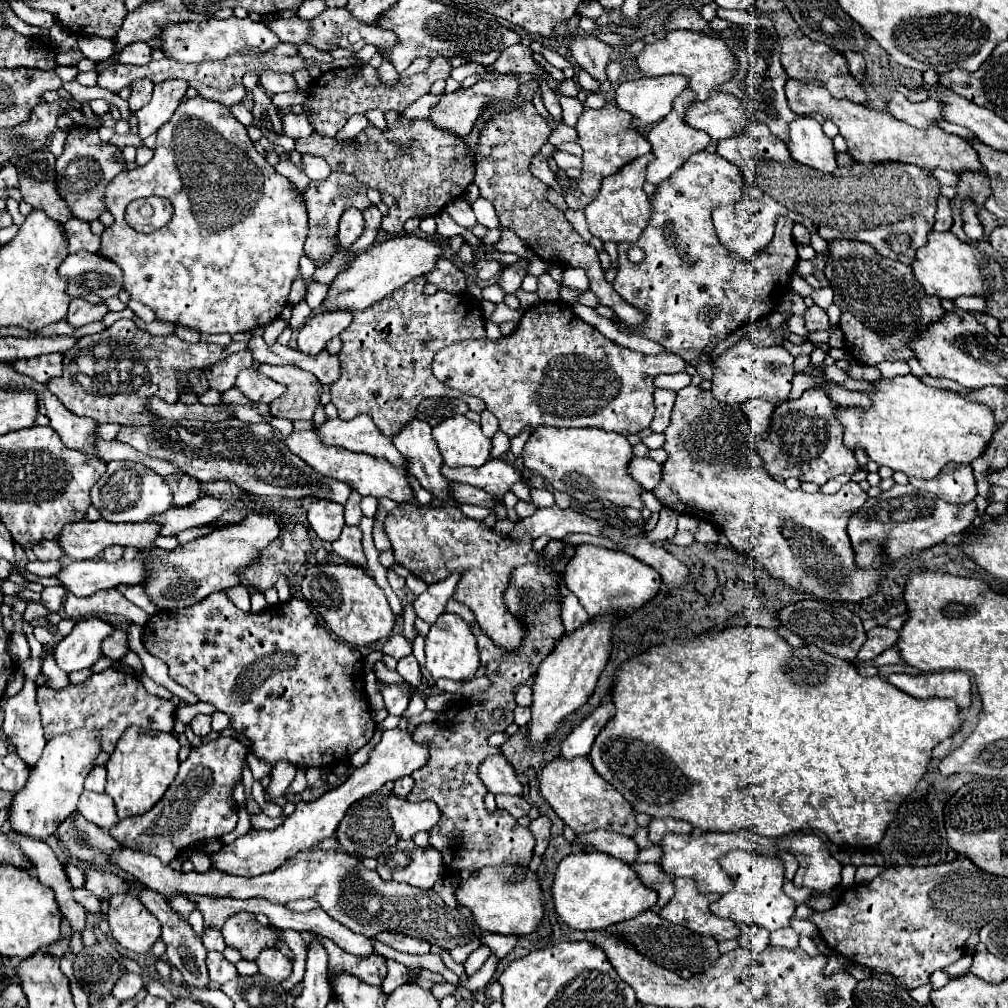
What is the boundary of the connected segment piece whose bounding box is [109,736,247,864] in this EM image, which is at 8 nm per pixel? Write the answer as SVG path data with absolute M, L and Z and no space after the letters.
M221 736L221 738L217 738L213 742L207 742L199 748L193 748L189 758L179 766L179 772L177 772L175 780L171 782L171 786L167 788L167 794L147 814L119 820L109 830L109 834L117 842L121 842L123 846L129 846L129 848L145 852L145 854L153 854L163 864L169 864L181 850L191 848L205 838L221 838L223 834L233 832L235 826L237 826L237 814L231 810L227 798L233 794L235 782L241 780L241 770L243 770L245 758L247 758L247 748L239 740L227 738L227 736Z

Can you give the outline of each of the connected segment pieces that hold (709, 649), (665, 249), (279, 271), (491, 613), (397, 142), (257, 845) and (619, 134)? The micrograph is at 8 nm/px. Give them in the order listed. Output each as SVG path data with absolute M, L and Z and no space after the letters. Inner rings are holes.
M737 626L737 628L727 628L723 632L715 632L715 634L701 634L701 636L695 636L695 638L683 638L683 640L673 640L673 642L665 642L661 646L655 646L643 654L637 654L633 656L631 660L623 662L619 668L617 668L617 674L615 674L615 680L613 680L613 704L615 704L615 718L609 722L609 726L605 726L605 730L599 732L595 744L593 744L593 750L589 754L591 762L593 762L593 768L597 770L599 776L603 776L615 790L619 790L629 802L631 806L637 810L637 812L643 812L651 818L677 818L677 820L687 820L691 822L695 828L707 832L707 830L719 830L719 832L739 832L741 828L749 828L753 830L755 834L761 834L761 836L767 836L767 838L781 838L781 836L787 836L787 834L793 834L793 832L805 832L805 830L819 830L823 832L833 844L839 844L839 846L850 846L854 848L867 848L868 846L875 846L883 840L883 834L887 830L887 826L893 822L893 818L897 816L897 810L899 806L907 800L907 796L911 796L915 792L915 786L919 784L919 780L923 778L923 774L927 772L927 764L931 760L931 750L943 742L945 738L951 738L959 728L961 728L961 714L959 714L959 708L953 700L937 700L937 698L929 698L929 700L919 700L919 698L913 698L905 692L901 692L899 688L891 686L885 678L881 676L873 676L873 678L867 678L867 676L861 676L857 672L857 668L847 662L847 660L839 660L831 654L823 654L823 650L819 650L817 646L809 646L807 650L801 650L803 654L799 656L799 650L795 650L791 644L787 644L775 630L769 630L769 628L761 628L761 626Z
M709 152L695 154L693 158L689 158L689 162L683 164L683 168L679 168L675 174L671 174L671 178L663 180L657 186L657 192L651 196L651 220L643 230L641 238L633 244L617 244L619 266L617 278L613 280L613 288L625 302L629 302L645 314L645 322L635 328L639 336L653 340L657 332L659 338L655 342L665 346L667 352L705 350L707 346L719 346L725 338L729 338L729 334L733 334L741 326L757 322L759 318L765 318L777 310L781 298L785 296L791 284L791 276L797 264L797 248L792 239L794 222L786 216L779 216L773 238L767 244L767 248L757 256L757 260L749 264L733 260L717 240L711 210L723 202L737 202L743 190L745 178L741 170L735 164L721 158L719 154ZM631 246L639 246L645 252L645 260L641 264L633 264L627 260L627 250Z
M195 96L195 98L191 98L191 102L183 102L175 110L171 120L157 130L157 146L155 146L153 158L145 166L139 166L131 172L117 174L113 178L113 182L107 184L105 204L107 204L107 210L113 214L115 222L113 222L113 226L107 226L105 232L101 234L101 250L99 252L103 256L107 256L109 260L113 260L121 268L123 280L125 280L123 282L125 290L131 294L131 298L147 304L157 314L157 320L171 322L177 326L187 326L187 328L193 328L197 332L207 332L207 334L221 334L221 332L235 334L235 332L249 332L253 328L267 326L269 322L279 318L279 314L285 310L291 284L301 276L299 274L299 258L303 256L303 242L307 238L305 202L299 196L297 186L289 178L277 174L275 168L257 152L255 144L247 136L247 128L229 112L227 106L213 102L213 100L205 100L203 96ZM141 196L163 196L173 204L173 216L161 230L151 232L151 234L141 234L141 232L135 232L125 222L125 208Z
M399 504L385 518L387 536L393 546L397 564L407 568L421 582L435 584L453 572L461 572L453 600L465 604L473 616L475 624L485 632L501 650L517 652L523 638L527 636L527 626L515 618L505 602L503 594L509 586L511 572L523 564L539 564L551 572L557 572L557 564L565 554L545 560L543 552L535 552L531 538L507 538L487 528L483 522L465 518L457 506L419 506L419 504Z
M385 112L385 120L387 120L387 128L379 130L373 124L367 126L365 130L361 130L355 136L357 148L355 144L345 144L345 142L335 142L335 138L327 138L327 136L319 136L317 132L313 132L307 138L301 138L299 142L295 142L297 152L301 154L315 154L327 160L327 164L331 166L331 170L345 170L349 174L355 174L359 178L359 182L367 182L371 188L381 192L381 200L387 204L389 214L383 216L381 228L389 234L399 234L403 232L403 224L409 218L427 218L427 216L435 216L437 212L441 212L451 200L459 198L467 186L473 182L473 172L475 172L475 162L467 152L467 144L461 136L451 134L447 130L439 130L429 118L419 118L419 120L407 120L397 112ZM403 148L413 148L411 154L405 154Z
M399 728L385 730L381 736L381 742L371 750L367 764L355 768L353 774L341 786L325 792L313 802L297 802L295 812L287 816L285 822L277 826L275 830L249 830L245 836L237 838L233 844L223 844L221 850L209 854L211 866L219 872L239 874L239 876L259 876L259 874L277 870L279 866L283 866L287 858L291 858L291 854L309 850L317 846L319 842L323 842L325 838L333 836L335 826L339 826L343 814L353 802L377 792L385 782L395 782L419 770L421 766L425 766L427 754L429 754L427 746L417 744L409 732L399 730Z
M607 104L599 110L585 108L577 120L575 130L577 130L577 144L583 148L581 176L571 184L569 176L563 170L557 170L557 182L565 190L577 188L581 192L581 196L573 196L571 192L565 192L565 202L573 210L585 210L585 206L595 198L595 194L599 194L597 190L601 186L601 180L611 174L617 174L621 170L621 166L651 152L651 144L639 132L631 130L631 114L625 114L623 110L619 110L613 104Z

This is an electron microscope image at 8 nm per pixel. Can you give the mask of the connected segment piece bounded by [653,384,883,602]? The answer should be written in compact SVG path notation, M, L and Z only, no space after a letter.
M689 384L689 386L685 386L683 390L677 392L675 406L673 406L673 412L671 412L671 422L669 422L669 426L667 426L667 430L665 430L663 434L665 434L663 450L667 452L667 460L663 462L663 480L661 480L659 486L653 490L653 494L655 494L655 498L657 498L665 508L675 510L675 512L689 514L689 516L693 516L693 518L697 518L697 520L705 520L705 522L713 524L713 526L719 528L719 530L725 530L725 538L729 540L731 546L735 546L735 550L745 550L745 552L753 554L753 556L757 558L757 562L759 562L765 570L769 570L771 576L781 578L781 580L785 580L787 584L791 584L793 588L803 590L803 592L807 592L807 594L813 594L813 596L819 598L819 600L859 602L859 600L863 600L863 598L869 598L869 596L877 590L877 582L879 582L879 578L881 578L881 568L883 568L883 566L881 566L881 564L875 564L871 570L859 570L859 568L855 566L855 554L853 554L853 548L851 548L851 540L849 540L849 536L847 536L847 520L849 520L849 518L865 504L865 500L867 500L867 494L861 490L861 486L859 486L857 482L847 482L847 484L843 484L835 494L821 494L821 492L817 492L817 494L807 494L807 492L803 492L801 488L799 488L799 490L787 490L785 484L777 482L775 478L771 478L771 476L767 474L767 470L763 468L763 460L759 458L759 454L755 454L755 446L751 446L753 436L751 436L749 426L747 426L747 414L743 414L743 410L739 408L739 418L737 418L735 410L733 410L731 406L721 406L721 404L713 398L711 390L701 390L699 386L693 386L693 384Z

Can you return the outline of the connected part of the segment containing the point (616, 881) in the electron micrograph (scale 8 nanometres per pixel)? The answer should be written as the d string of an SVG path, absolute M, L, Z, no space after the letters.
M579 852L561 860L553 882L555 910L575 930L601 930L631 920L657 902L657 892L641 882L631 864L603 852Z

